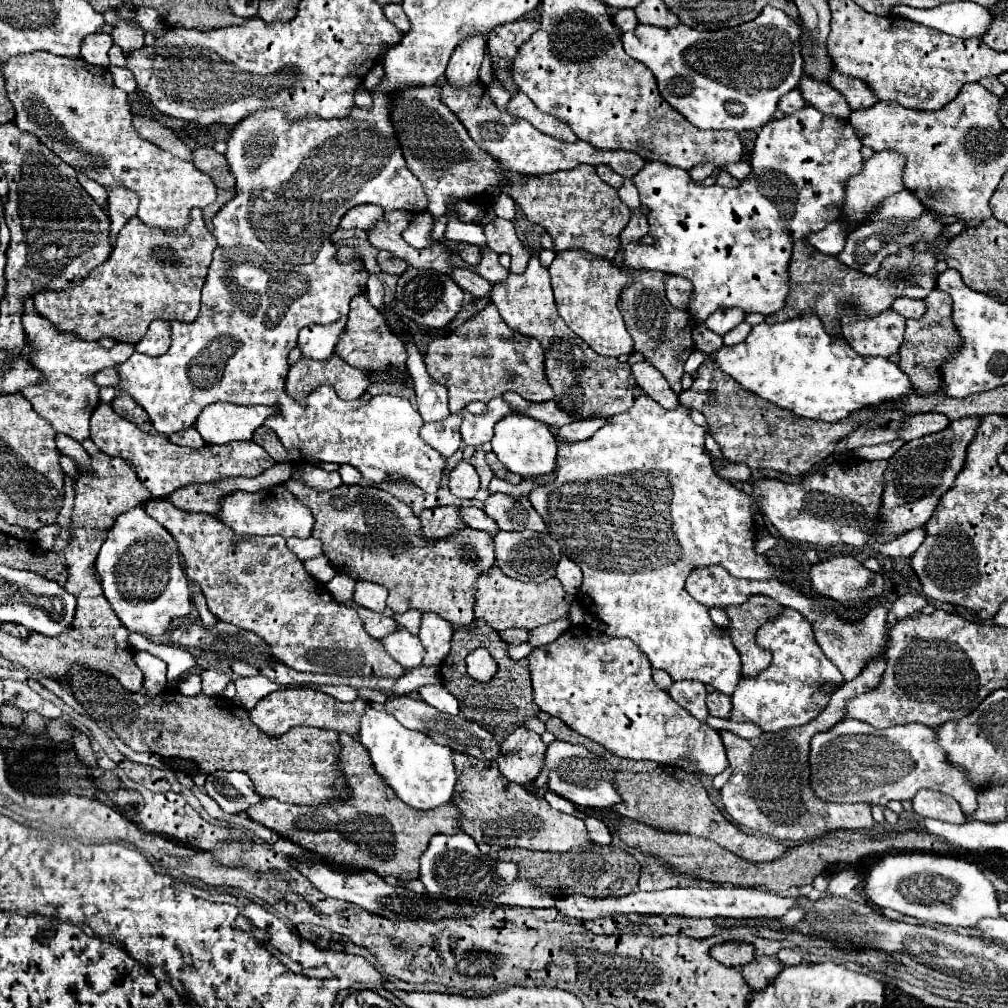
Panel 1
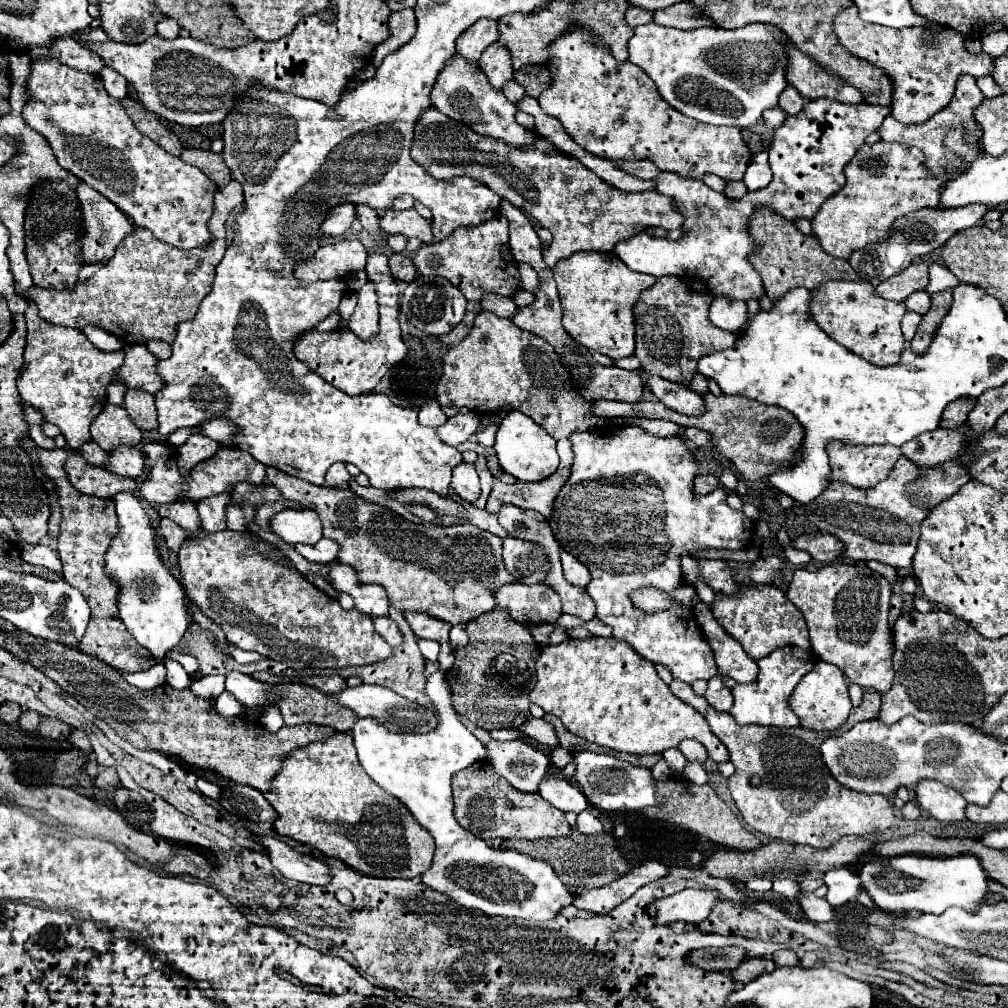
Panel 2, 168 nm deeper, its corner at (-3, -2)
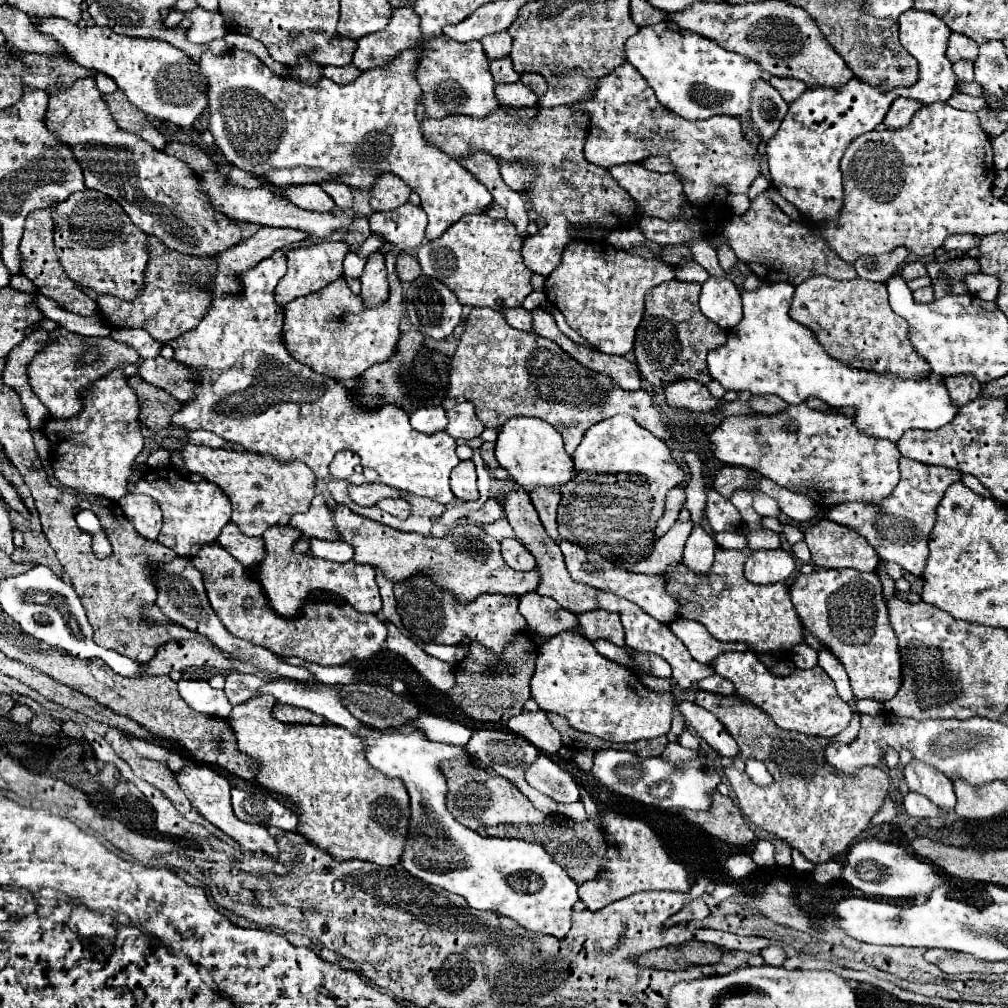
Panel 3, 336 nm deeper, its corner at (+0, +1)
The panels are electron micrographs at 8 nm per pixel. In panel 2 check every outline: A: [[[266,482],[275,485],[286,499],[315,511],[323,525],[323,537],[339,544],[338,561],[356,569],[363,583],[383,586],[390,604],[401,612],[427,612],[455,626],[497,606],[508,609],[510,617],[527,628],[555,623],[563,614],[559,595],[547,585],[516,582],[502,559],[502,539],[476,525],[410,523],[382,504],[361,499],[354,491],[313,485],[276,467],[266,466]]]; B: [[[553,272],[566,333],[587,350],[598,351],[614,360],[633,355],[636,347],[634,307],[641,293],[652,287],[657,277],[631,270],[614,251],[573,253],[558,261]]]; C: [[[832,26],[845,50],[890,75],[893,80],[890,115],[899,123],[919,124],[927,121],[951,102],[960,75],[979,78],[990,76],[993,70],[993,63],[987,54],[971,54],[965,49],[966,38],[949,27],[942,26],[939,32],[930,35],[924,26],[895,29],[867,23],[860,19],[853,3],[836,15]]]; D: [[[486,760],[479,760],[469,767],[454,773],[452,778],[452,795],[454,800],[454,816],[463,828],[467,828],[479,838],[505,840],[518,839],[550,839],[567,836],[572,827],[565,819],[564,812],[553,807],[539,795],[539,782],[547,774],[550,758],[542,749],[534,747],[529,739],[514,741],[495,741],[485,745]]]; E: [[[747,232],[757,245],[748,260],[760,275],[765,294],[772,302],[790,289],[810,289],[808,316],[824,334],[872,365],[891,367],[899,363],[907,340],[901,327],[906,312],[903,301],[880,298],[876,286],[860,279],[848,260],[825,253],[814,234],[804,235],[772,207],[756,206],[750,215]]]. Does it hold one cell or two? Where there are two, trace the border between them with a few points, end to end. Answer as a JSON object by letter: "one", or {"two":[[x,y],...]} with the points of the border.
{"A":{"two":[[516,582],[508,582],[495,592],[496,605]]},"B":"one","C":"one","D":{"two":[[486,759],[491,768],[516,789],[525,793],[538,792]]},"E":{"two":[[860,279],[829,279],[810,290]]}}

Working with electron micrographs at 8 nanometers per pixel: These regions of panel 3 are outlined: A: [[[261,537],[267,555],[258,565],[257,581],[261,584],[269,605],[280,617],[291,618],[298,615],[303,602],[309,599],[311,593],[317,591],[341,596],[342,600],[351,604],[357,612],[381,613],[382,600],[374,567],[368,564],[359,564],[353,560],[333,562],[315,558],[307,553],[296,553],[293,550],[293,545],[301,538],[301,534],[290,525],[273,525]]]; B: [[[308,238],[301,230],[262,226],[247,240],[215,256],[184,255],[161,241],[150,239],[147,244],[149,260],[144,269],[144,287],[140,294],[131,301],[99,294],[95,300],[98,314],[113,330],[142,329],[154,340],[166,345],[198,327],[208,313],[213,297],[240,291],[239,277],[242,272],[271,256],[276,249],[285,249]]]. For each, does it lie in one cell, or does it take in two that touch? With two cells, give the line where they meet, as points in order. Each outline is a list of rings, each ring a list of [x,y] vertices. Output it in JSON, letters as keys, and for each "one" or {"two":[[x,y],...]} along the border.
{"A":"one","B":{"two":[[217,255],[216,267],[213,270],[211,281],[213,296]]}}

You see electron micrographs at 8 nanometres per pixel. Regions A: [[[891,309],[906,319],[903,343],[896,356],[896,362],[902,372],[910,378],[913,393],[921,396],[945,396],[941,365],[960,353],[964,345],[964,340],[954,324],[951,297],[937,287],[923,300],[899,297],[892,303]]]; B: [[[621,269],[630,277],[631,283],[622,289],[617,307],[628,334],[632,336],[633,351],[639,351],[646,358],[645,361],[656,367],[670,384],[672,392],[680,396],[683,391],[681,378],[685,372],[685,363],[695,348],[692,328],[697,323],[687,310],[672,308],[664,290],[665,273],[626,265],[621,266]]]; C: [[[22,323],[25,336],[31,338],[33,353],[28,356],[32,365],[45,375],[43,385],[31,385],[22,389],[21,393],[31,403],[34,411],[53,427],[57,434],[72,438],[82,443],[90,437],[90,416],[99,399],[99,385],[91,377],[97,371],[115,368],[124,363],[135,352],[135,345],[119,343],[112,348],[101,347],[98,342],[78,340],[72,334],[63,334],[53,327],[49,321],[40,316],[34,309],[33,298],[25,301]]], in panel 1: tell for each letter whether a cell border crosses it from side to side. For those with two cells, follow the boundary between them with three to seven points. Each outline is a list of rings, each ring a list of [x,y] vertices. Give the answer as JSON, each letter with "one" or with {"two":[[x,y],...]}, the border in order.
{"A":{"two":[[923,299],[925,311],[918,318],[908,318],[906,320]]},"B":"one","C":"one"}

